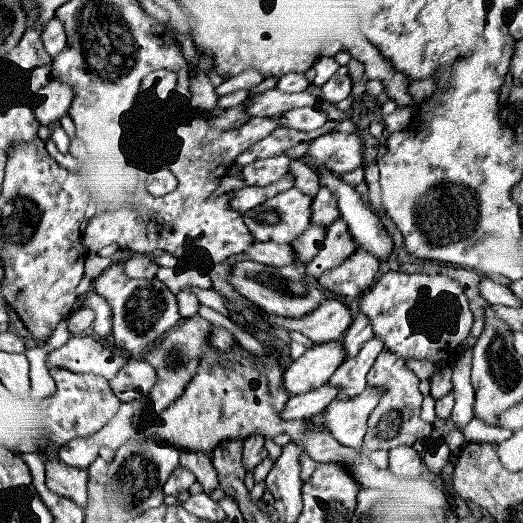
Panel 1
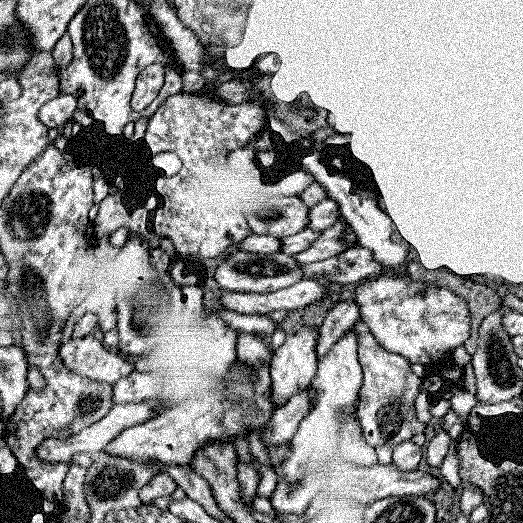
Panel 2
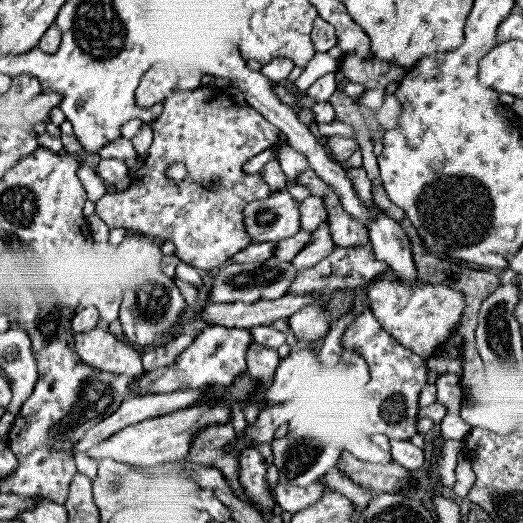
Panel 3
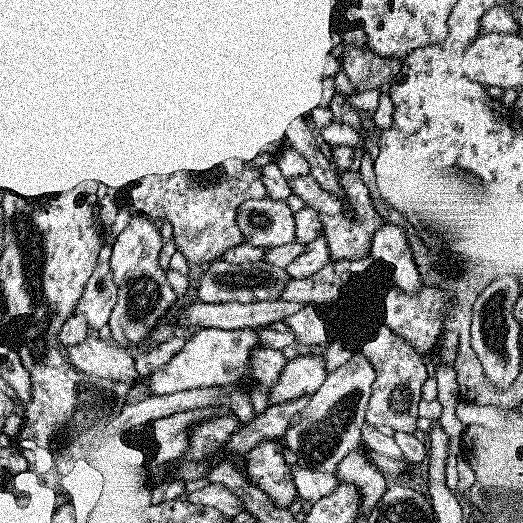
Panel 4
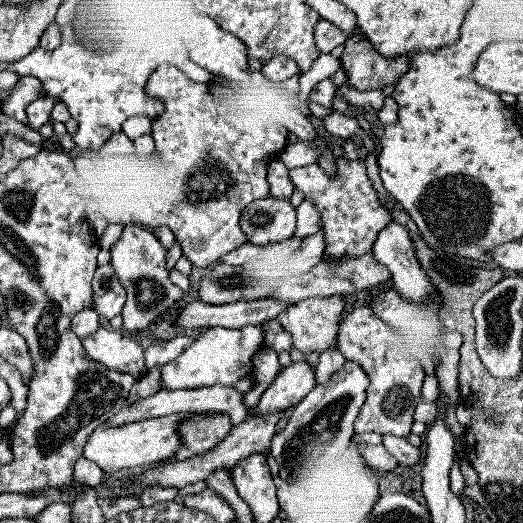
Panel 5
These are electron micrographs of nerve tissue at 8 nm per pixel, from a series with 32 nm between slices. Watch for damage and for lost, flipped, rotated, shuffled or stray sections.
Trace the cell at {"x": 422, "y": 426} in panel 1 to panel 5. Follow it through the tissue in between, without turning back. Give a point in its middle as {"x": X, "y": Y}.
{"x": 394, "y": 392}

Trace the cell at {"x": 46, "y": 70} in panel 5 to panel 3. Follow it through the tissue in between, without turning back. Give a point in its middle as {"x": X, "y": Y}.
{"x": 111, "y": 35}

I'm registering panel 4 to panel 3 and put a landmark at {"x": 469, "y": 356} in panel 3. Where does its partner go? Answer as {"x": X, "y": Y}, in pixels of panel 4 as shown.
{"x": 466, "y": 355}

